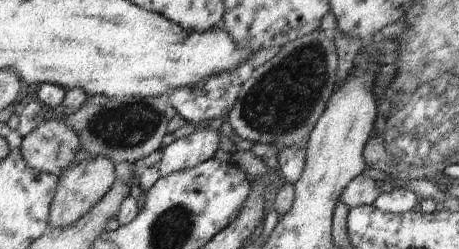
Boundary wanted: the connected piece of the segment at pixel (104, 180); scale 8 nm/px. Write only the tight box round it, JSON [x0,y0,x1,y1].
[49,156,116,227]

